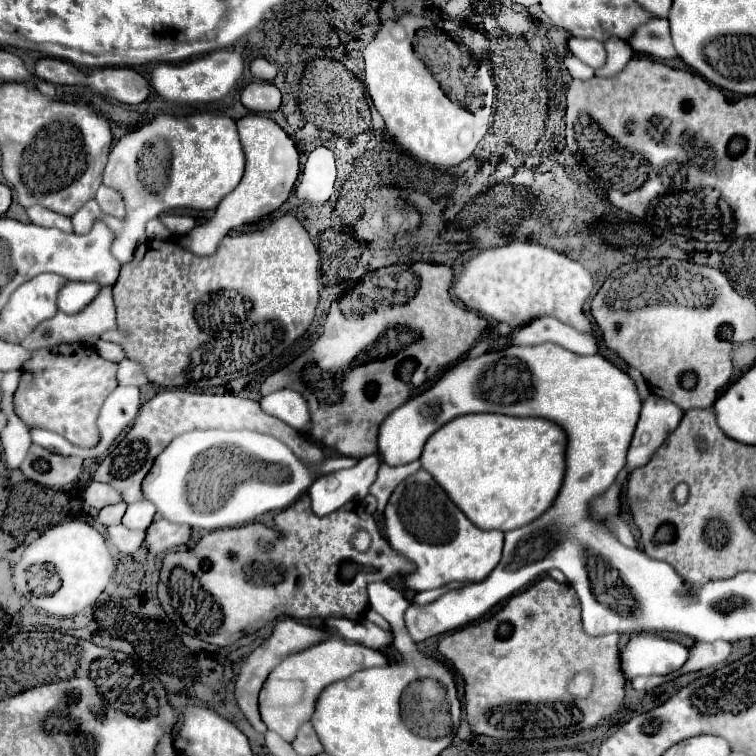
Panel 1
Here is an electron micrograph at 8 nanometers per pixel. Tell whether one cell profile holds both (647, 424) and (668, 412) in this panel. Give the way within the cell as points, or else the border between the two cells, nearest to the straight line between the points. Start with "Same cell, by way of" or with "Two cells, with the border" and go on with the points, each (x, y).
Same cell, by way of (657, 415)

